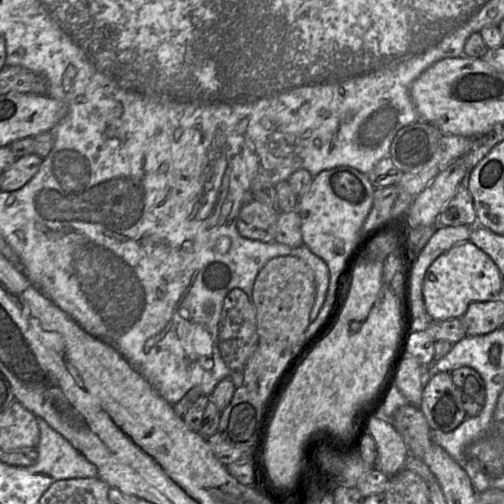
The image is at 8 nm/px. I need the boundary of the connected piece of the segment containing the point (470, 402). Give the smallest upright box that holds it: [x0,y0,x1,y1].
[451,366,486,417]

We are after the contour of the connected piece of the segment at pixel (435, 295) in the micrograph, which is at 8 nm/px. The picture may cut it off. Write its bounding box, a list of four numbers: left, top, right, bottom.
[422,240,503,321]

